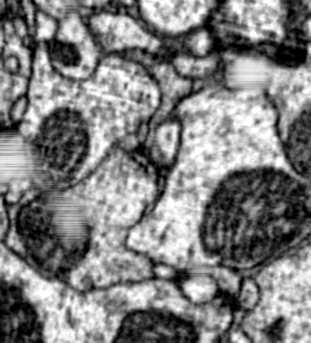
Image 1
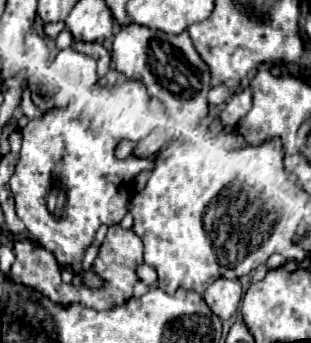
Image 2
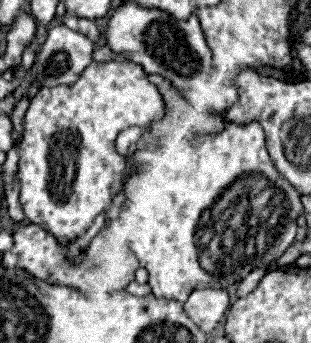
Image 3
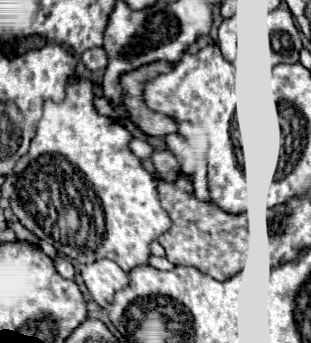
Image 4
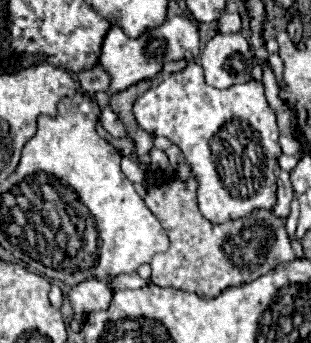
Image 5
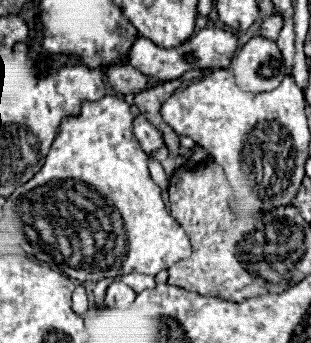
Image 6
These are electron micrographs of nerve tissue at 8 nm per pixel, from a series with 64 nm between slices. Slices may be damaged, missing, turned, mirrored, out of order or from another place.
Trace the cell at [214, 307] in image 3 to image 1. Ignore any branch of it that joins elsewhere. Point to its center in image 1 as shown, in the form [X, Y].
[199, 289]

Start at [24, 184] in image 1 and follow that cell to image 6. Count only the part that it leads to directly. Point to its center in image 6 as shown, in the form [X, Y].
[305, 200]

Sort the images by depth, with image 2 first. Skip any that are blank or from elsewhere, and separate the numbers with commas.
2, 3, 4, 5, 6, 1

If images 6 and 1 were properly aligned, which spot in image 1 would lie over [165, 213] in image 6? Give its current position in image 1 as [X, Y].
[158, 203]

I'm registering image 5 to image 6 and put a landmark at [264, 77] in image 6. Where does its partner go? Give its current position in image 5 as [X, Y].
[229, 70]

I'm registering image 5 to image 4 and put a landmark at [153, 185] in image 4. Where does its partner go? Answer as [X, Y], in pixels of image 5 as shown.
[151, 208]

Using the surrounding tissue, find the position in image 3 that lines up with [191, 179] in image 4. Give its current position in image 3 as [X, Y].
[119, 190]

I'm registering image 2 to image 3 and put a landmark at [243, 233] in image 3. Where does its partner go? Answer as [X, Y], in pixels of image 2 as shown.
[247, 223]

